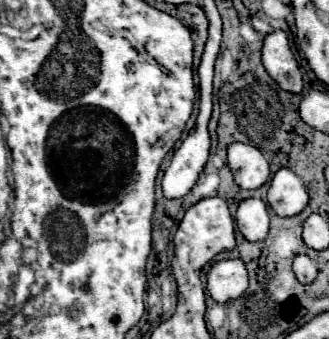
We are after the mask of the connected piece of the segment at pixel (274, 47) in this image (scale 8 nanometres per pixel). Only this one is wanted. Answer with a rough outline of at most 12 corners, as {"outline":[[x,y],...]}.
{"outline":[[288,35],[264,37],[262,63],[284,91],[302,91]]}

